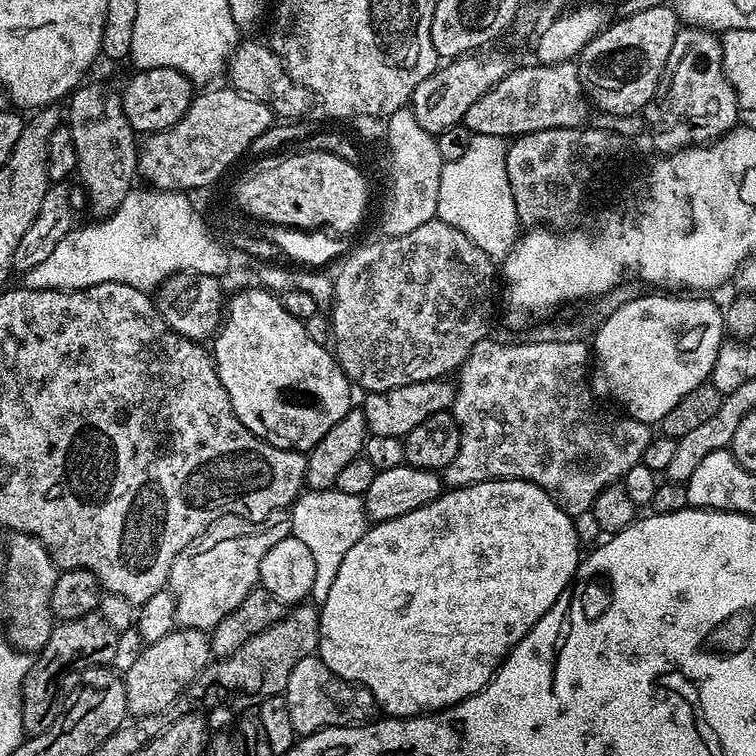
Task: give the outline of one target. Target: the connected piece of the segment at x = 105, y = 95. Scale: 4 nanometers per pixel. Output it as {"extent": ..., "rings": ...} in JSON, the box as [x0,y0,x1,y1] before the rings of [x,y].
{"extent":[66,82,138,218],"rings":[[[85,82],[72,93],[67,104],[66,127],[74,138],[79,183],[88,195],[87,207],[92,208],[93,217],[103,218],[122,206],[122,198],[137,183],[138,133],[126,118],[123,95],[108,84]]]}

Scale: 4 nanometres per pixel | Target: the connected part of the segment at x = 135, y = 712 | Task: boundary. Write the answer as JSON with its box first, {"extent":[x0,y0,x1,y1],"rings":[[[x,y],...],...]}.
{"extent":[123,627,213,717],"rings":[[[177,627],[166,638],[158,638],[158,642],[145,644],[138,662],[123,673],[126,686],[128,710],[133,717],[146,714],[158,714],[162,710],[172,708],[178,697],[185,695],[187,684],[201,679],[213,659],[212,645],[208,632],[199,632],[196,628]]]}

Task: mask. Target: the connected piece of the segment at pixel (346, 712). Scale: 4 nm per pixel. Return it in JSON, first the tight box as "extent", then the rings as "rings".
{"extent":[282,654,369,737],"rings":[[[316,654],[302,658],[302,662],[290,670],[290,682],[282,695],[290,706],[290,719],[294,721],[297,737],[321,732],[324,728],[356,726],[367,717],[364,715],[368,712],[369,701],[365,693],[353,681],[334,674],[334,670],[330,670]]]}

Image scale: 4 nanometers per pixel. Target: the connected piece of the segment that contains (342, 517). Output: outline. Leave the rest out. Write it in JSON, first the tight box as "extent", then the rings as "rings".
{"extent":[290,490,370,602],"rings":[[[325,490],[323,492],[305,491],[296,497],[296,503],[291,505],[290,519],[292,521],[292,535],[296,536],[310,549],[310,554],[314,554],[314,586],[312,587],[311,599],[322,602],[326,594],[330,594],[330,586],[334,586],[334,574],[338,574],[338,566],[342,566],[342,558],[346,558],[346,550],[362,538],[362,534],[370,527],[370,517],[364,508],[364,501],[354,494],[342,494],[335,490]]]}

